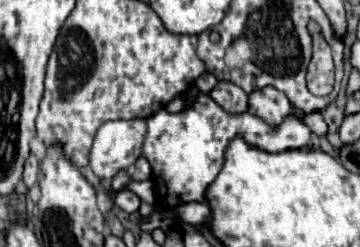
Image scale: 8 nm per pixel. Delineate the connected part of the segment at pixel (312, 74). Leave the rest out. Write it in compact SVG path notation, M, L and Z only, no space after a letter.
M314 34L314 54L308 66L306 80L308 80L308 90L316 96L326 96L332 92L334 84L332 52L320 34Z

